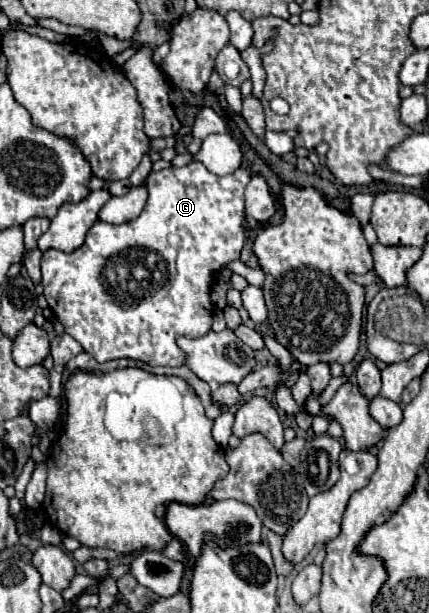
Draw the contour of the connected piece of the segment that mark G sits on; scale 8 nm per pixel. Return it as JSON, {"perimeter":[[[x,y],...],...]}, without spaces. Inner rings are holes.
{"perimeter":[[[189,162],[183,168],[151,172],[147,178],[149,198],[137,220],[117,226],[95,222],[87,232],[83,246],[77,250],[69,254],[59,250],[43,252],[43,296],[65,332],[97,362],[133,358],[151,366],[181,366],[185,362],[185,352],[175,344],[175,338],[199,338],[211,330],[213,304],[209,292],[213,272],[227,262],[237,260],[245,244],[243,190],[249,180],[251,174],[243,166],[221,178],[211,174],[199,162]],[[109,270],[115,270],[117,278],[109,278]]]}

